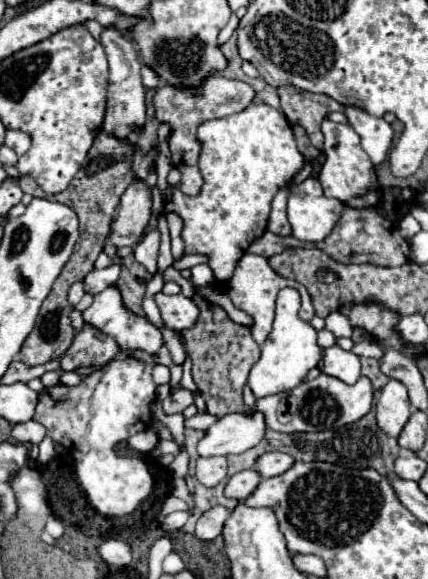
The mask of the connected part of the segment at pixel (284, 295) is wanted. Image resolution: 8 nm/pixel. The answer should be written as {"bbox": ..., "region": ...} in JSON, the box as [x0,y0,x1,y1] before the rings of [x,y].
{"bbox":[247,287,323,399],"region":[[[291,287],[281,289],[277,295],[273,329],[269,333],[269,339],[261,345],[261,359],[253,365],[249,373],[247,385],[259,399],[297,387],[307,377],[307,373],[315,369],[321,361],[323,349],[317,343],[317,331],[311,327],[311,323],[299,317],[299,309],[301,309],[299,293]]]}

